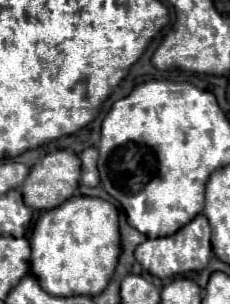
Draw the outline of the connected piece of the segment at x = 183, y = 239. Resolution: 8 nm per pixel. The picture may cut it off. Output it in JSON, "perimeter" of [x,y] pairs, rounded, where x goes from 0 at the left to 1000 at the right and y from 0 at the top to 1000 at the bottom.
{"perimeter":[[[861,704],[835,730],[817,730],[800,750],[783,750],[757,776],[670,783],[670,789],[643,783],[583,829],[583,842],[617,868],[617,882],[687,914],[748,914],[748,908],[817,901],[817,895],[870,895],[896,882],[913,836],[922,836],[913,743],[904,743],[904,724],[887,704]]]}

